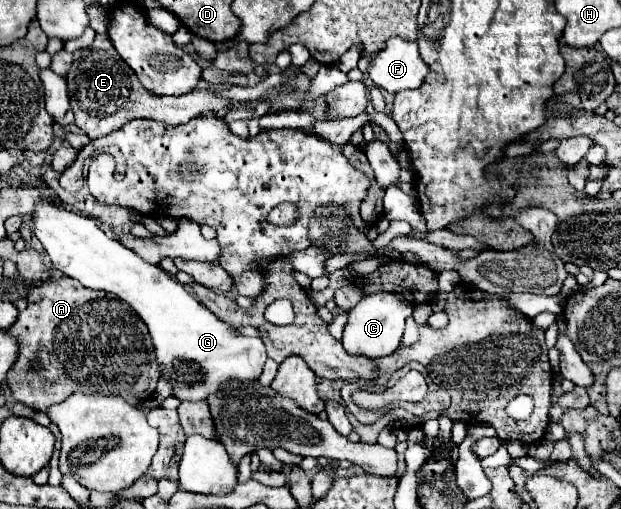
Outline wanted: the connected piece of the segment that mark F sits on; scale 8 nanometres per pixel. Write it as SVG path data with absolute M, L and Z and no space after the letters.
M402 36L388 38L384 50L372 56L368 66L372 82L390 94L420 88L426 74L428 64L420 60L418 44L414 40L404 40Z

